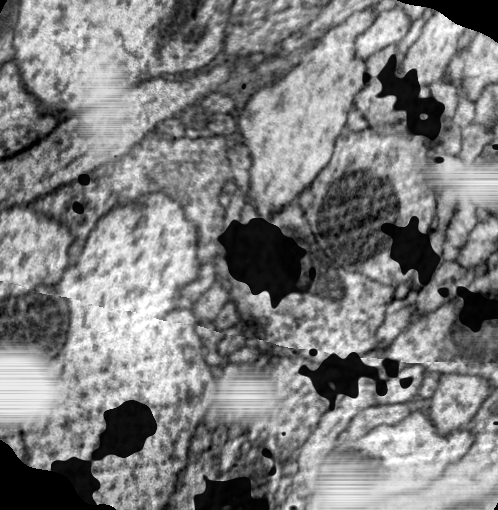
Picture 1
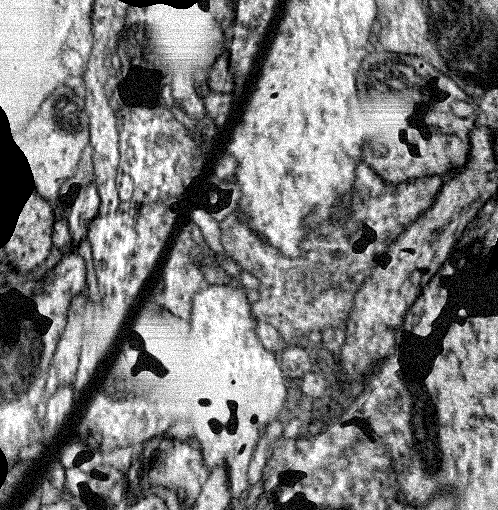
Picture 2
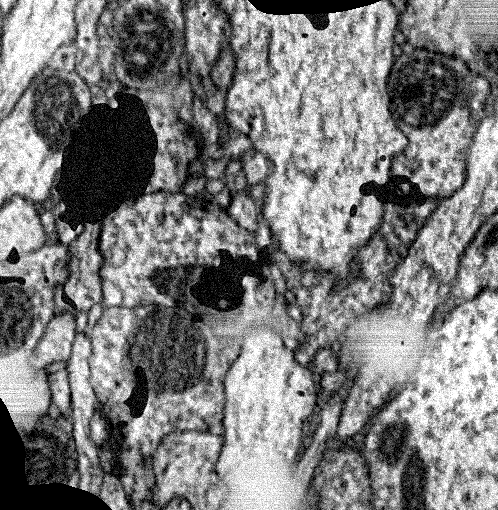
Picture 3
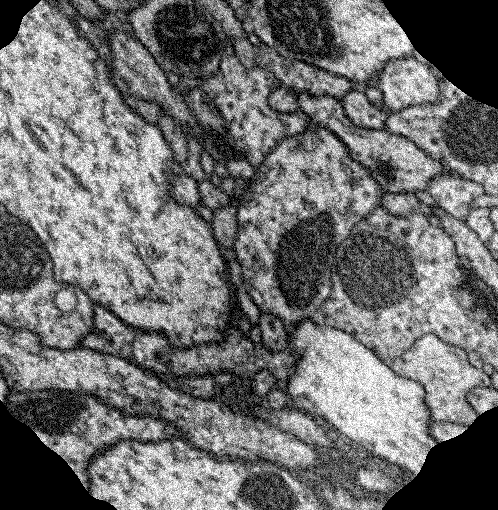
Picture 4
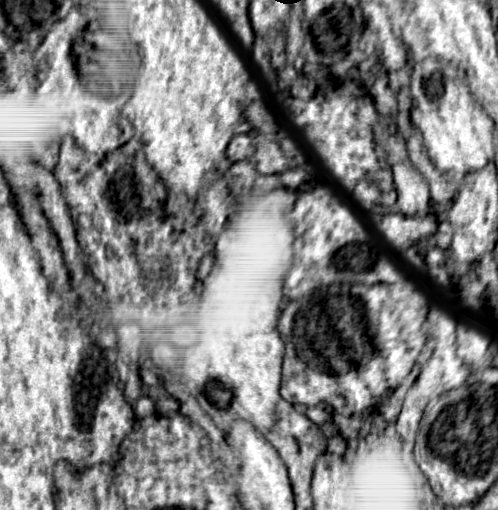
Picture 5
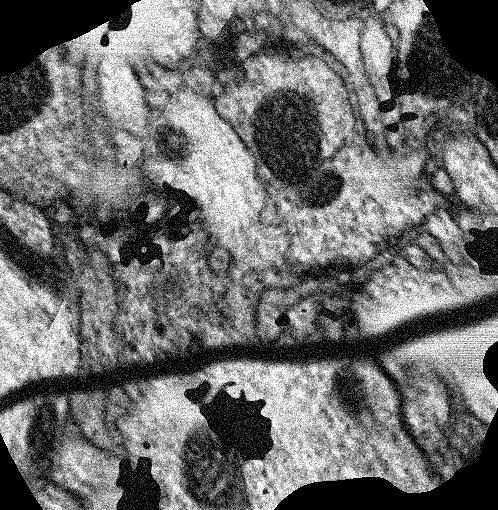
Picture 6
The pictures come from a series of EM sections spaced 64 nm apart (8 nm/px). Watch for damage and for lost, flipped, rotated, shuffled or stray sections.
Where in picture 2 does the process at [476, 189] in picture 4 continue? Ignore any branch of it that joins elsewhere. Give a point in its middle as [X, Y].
[64, 366]

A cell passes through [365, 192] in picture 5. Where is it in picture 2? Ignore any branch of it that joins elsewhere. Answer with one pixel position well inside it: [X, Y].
[126, 186]

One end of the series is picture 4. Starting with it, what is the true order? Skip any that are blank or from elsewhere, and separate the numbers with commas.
4, 3, 1, 2, 6, 5

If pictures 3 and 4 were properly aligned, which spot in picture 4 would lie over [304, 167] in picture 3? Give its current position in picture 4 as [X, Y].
[148, 228]

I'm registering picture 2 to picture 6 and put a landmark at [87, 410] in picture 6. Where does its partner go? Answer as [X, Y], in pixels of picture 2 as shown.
[483, 175]

